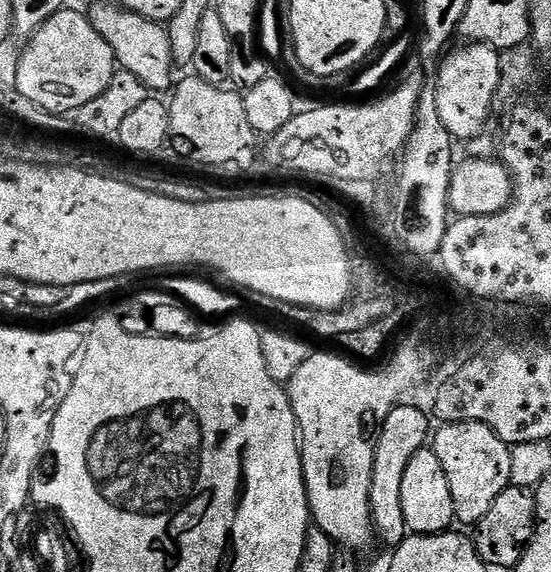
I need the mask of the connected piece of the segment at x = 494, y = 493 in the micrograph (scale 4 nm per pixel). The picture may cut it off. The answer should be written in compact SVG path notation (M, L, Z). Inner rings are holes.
M479 422L462 424L441 424L432 433L431 447L447 474L447 486L451 486L453 514L458 525L476 526L491 510L495 498L510 487L511 448L496 436L487 426Z

